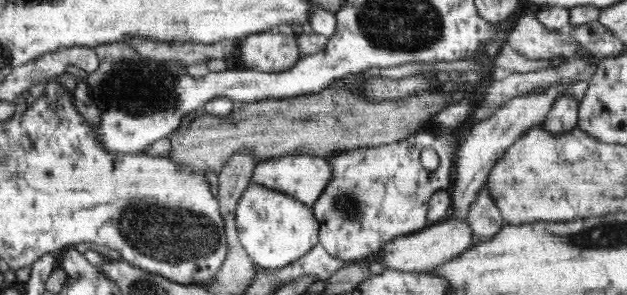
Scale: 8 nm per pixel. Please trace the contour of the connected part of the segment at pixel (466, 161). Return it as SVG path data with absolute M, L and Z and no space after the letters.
M588 80L573 81L573 83L555 83L549 89L539 89L531 91L529 95L513 97L507 103L503 103L491 117L483 122L476 123L472 130L463 138L462 146L459 146L457 161L454 163L454 181L450 192L450 213L449 219L458 217L458 219L467 220L469 207L477 201L477 195L481 193L483 185L489 182L491 168L498 159L503 157L503 153L519 136L522 136L530 127L542 124L546 115L551 109L552 103L556 99L564 96L573 96L580 102L588 89Z

